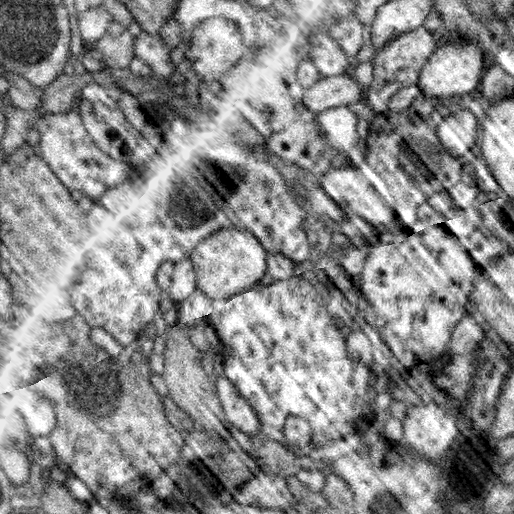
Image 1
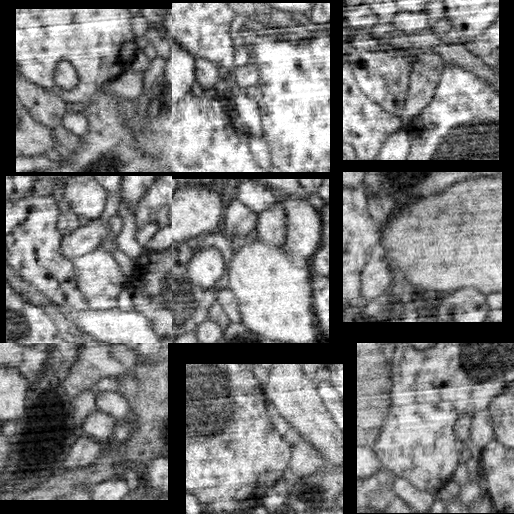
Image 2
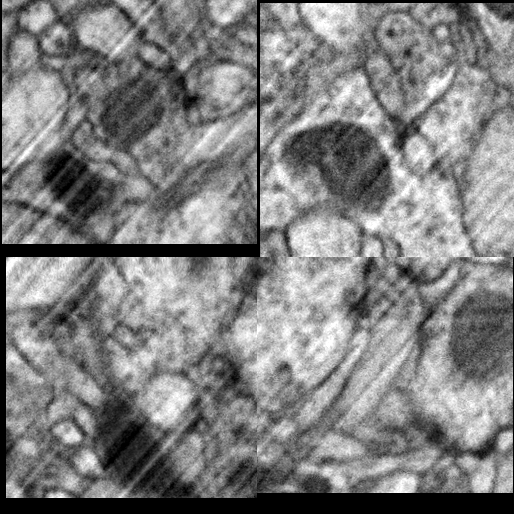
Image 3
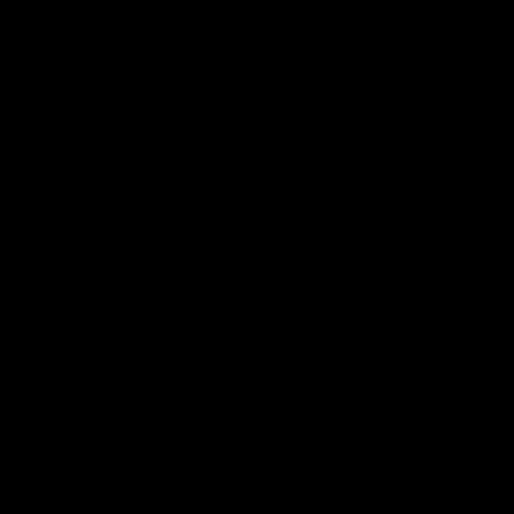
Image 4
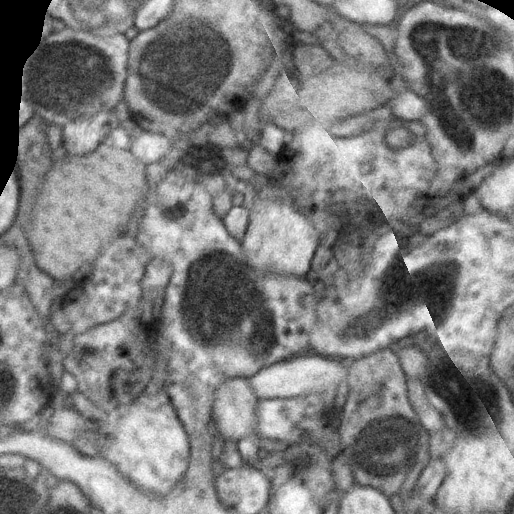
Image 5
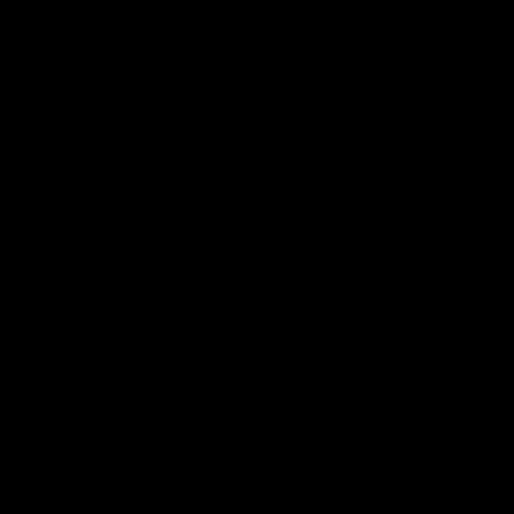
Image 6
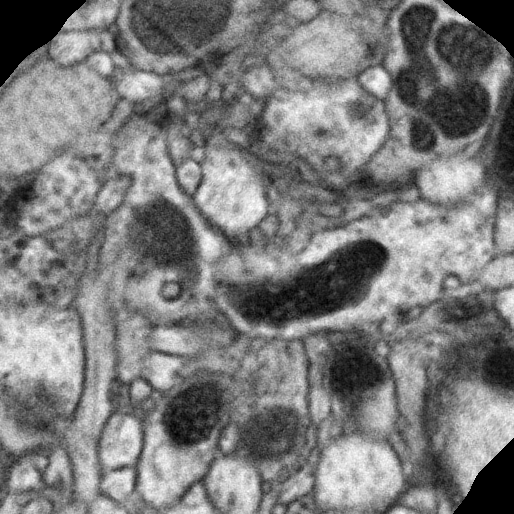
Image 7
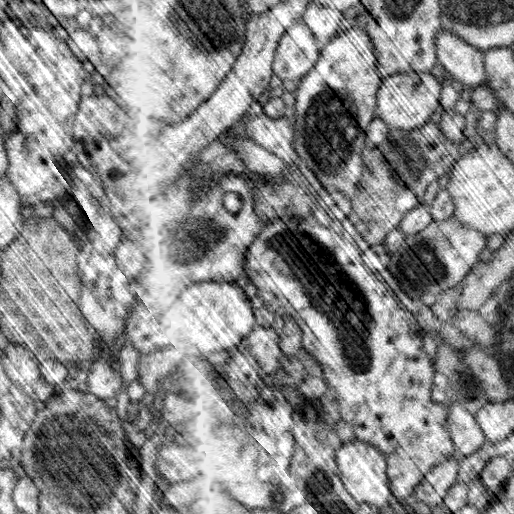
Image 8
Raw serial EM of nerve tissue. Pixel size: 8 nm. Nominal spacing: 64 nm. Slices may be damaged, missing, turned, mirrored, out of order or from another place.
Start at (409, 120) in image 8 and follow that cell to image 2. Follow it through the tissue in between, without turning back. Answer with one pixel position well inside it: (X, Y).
(191, 211)

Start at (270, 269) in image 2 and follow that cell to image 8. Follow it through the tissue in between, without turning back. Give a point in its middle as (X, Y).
(489, 194)

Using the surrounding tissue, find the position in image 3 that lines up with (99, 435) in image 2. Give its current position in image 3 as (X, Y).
(67, 445)

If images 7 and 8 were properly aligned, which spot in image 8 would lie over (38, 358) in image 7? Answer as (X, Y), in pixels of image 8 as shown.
(178, 63)

